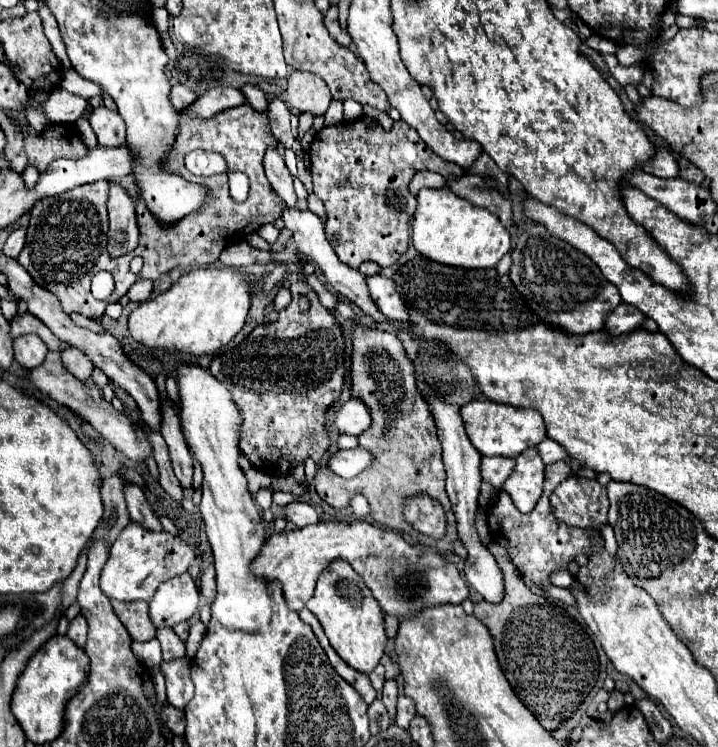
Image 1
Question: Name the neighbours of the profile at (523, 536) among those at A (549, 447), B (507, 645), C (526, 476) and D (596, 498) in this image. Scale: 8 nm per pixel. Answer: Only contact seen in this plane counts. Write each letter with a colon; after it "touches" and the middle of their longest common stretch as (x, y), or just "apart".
A: touches (556, 461)
B: touches (513, 564)
C: touches (537, 500)
D: touches (562, 522)

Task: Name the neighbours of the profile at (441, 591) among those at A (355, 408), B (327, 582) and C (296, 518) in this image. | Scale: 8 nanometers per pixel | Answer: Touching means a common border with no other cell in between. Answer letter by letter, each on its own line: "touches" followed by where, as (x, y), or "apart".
A: apart
B: touches (356, 572)
C: touches (308, 525)

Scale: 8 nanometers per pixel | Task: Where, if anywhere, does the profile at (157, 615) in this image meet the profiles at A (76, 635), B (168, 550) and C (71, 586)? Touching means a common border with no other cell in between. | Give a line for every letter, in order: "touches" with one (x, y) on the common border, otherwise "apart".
A: apart
B: touches (166, 581)
C: apart

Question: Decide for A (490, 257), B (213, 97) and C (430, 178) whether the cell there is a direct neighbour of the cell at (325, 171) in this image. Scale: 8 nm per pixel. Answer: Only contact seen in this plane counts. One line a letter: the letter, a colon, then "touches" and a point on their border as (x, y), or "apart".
A: touches (412, 217)
B: apart
C: touches (424, 170)

